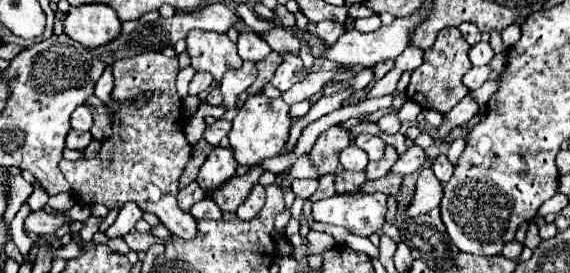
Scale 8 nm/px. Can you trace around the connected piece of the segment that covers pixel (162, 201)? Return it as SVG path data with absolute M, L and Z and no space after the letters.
M145 51L113 63L113 99L135 99L143 91L151 91L153 95L139 111L133 107L121 107L115 113L113 135L101 143L101 151L95 159L61 159L59 169L69 181L71 195L77 203L101 203L113 209L117 205L133 201L143 211L157 215L159 221L171 231L171 235L191 241L197 235L197 219L193 219L191 213L183 213L177 207L175 199L179 177L187 165L191 149L189 141L185 139L185 133L181 131L181 97L175 89L177 73L177 59L167 57L159 51Z

